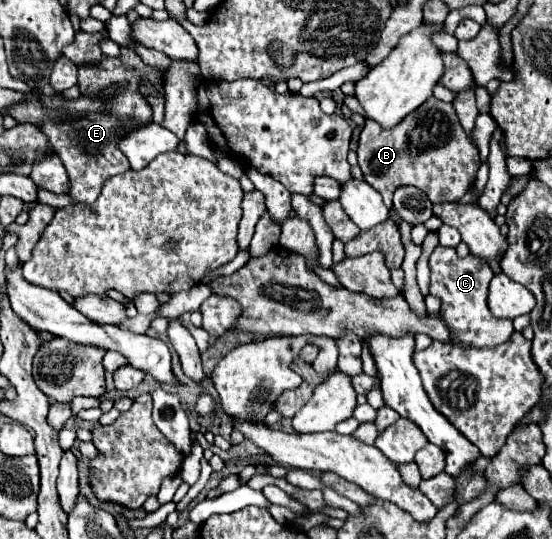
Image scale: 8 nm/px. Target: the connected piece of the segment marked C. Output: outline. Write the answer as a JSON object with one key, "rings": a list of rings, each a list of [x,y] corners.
{"rings":[[[438,245],[434,253],[430,255],[430,295],[438,297],[442,301],[440,319],[446,323],[450,331],[450,339],[456,345],[464,347],[498,347],[510,339],[514,333],[510,319],[498,319],[488,311],[488,285],[494,277],[494,271],[484,259],[478,259],[476,255],[458,257],[456,249]]]}

